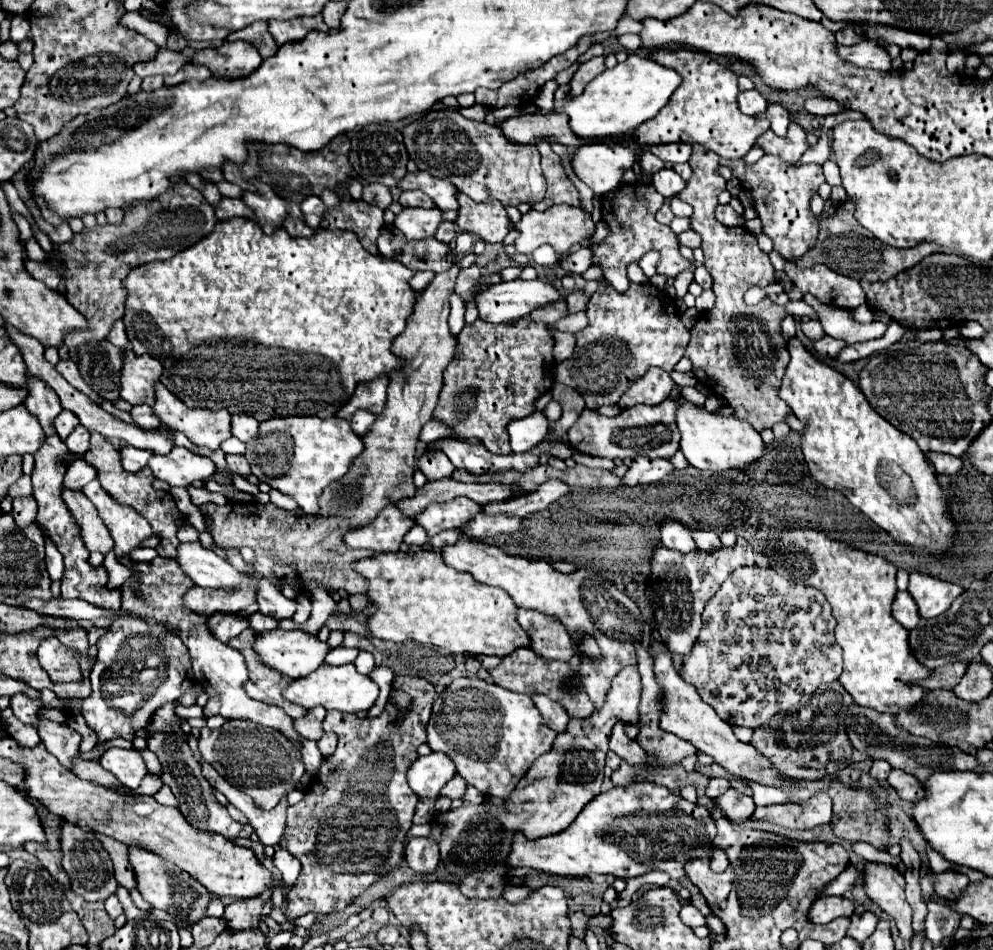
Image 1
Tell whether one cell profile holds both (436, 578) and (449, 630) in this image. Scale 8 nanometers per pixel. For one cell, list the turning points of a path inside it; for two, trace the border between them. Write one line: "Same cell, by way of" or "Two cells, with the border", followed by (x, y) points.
Same cell, by way of (453, 603)

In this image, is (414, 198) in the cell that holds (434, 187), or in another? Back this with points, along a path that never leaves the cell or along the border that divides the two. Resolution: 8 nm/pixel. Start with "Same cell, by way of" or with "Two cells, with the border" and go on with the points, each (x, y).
Two cells, with the border (403, 191), (422, 191), (424, 194), (427, 194), (431, 198), (431, 201), (434, 201), (435, 207)

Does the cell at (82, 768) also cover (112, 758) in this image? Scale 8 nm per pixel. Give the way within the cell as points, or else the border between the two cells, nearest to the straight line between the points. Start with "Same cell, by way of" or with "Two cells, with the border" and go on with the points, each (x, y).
Two cells, with the border (99, 761), (99, 763), (108, 772), (111, 772), (121, 782), (120, 786)

